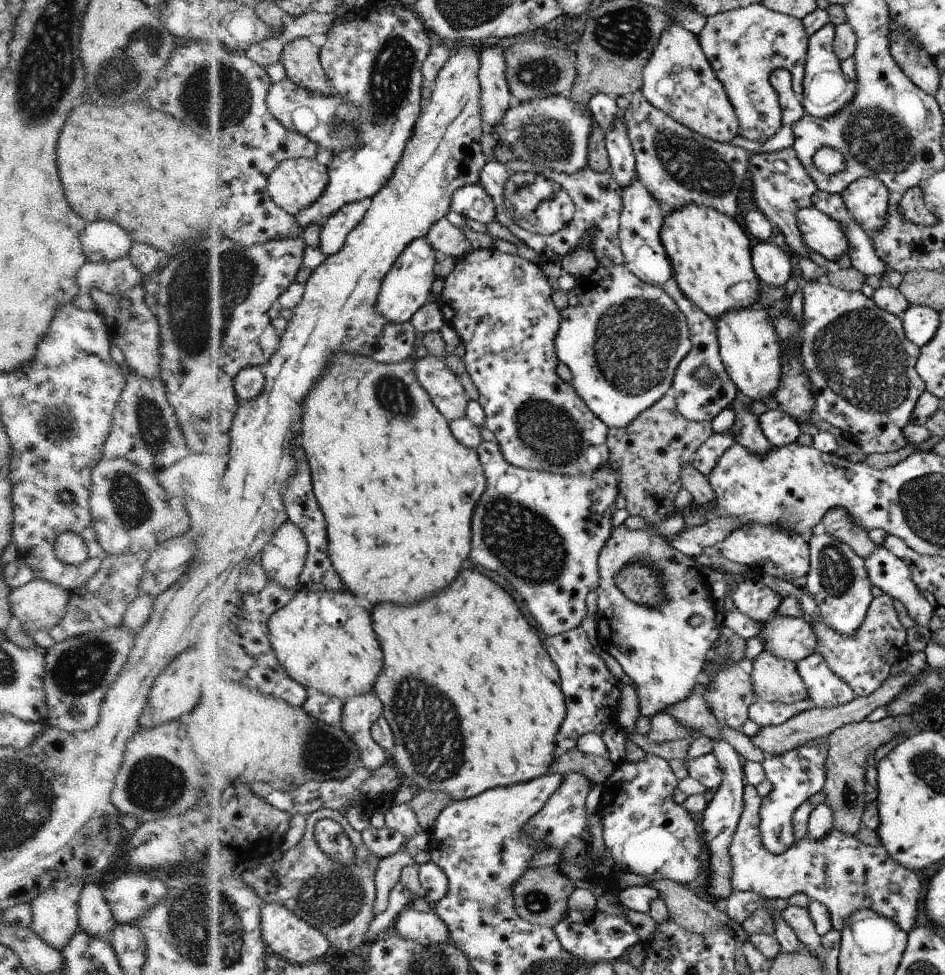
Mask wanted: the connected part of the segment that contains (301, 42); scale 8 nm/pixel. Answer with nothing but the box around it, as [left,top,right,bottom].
[282,37,335,94]

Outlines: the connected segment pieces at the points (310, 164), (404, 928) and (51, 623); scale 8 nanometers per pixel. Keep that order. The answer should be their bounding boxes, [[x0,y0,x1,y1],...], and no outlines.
[[269,158,330,217],[396,905,452,947],[11,578,71,638]]

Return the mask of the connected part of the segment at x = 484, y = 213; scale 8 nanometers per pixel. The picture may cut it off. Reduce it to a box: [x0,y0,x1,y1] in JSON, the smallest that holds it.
[453,183,495,224]

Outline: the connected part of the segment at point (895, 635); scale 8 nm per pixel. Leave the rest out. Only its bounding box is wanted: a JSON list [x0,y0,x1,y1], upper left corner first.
[812,593,908,698]

